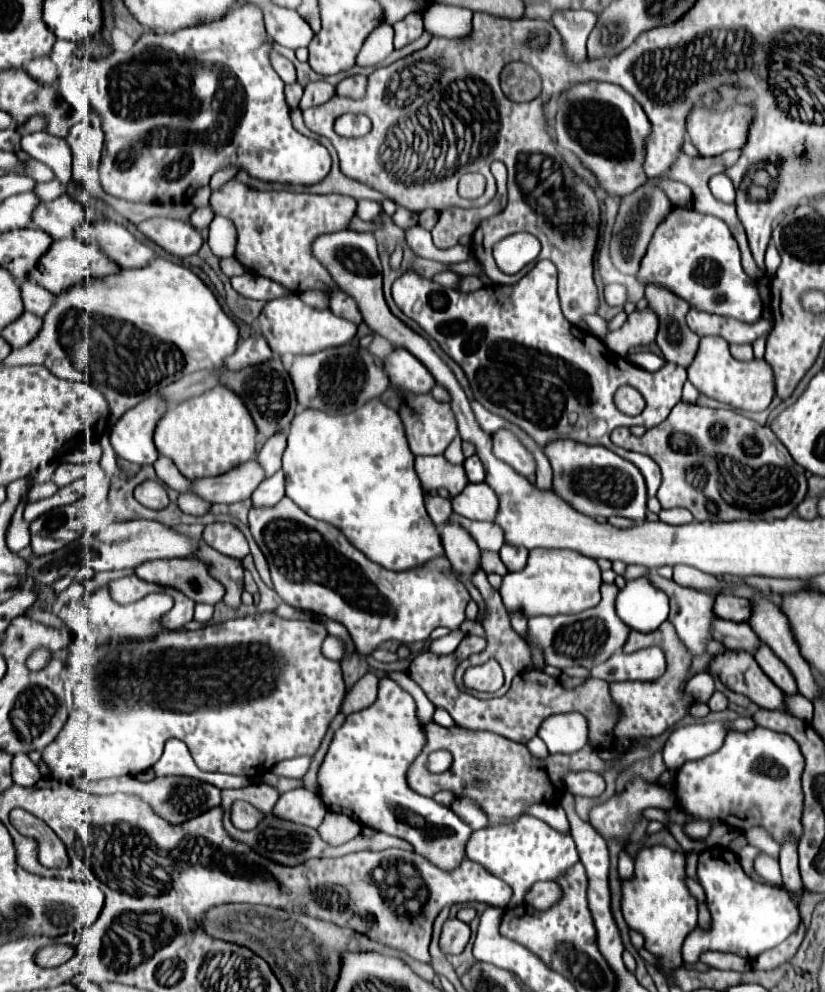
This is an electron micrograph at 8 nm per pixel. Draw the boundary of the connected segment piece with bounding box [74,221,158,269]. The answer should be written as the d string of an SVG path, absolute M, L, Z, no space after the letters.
M100 221L94 225L84 223L74 237L82 241L94 239L100 247L104 247L104 251L108 251L108 255L112 255L112 259L116 259L116 263L120 263L120 267L126 269L146 267L158 257L154 249L140 243L124 225L114 221Z

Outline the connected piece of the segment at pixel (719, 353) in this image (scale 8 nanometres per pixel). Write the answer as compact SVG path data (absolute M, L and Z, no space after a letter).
M708 335L700 341L696 359L688 367L688 379L706 397L734 405L736 409L744 411L764 411L774 395L772 369L768 369L766 361L756 358L753 358L751 363L736 361L728 351L728 341L718 335Z

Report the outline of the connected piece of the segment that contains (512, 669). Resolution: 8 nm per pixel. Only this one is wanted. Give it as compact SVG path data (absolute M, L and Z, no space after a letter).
M478 569L478 571L472 575L472 583L474 583L474 587L482 593L482 597L484 597L484 601L486 601L486 605L488 605L488 615L486 615L486 619L482 621L482 627L486 629L486 641L488 641L488 647L486 647L486 651L472 654L468 659L464 659L464 663L460 663L458 669L456 669L454 681L456 681L458 689L464 691L464 685L462 685L462 675L464 675L464 671L466 671L468 667L472 667L472 665L482 665L482 663L486 663L490 657L496 657L498 663L500 663L502 669L504 669L506 683L504 683L504 687L502 687L500 691L496 691L496 693L492 693L492 695L504 695L504 693L510 689L510 681L512 681L512 677L514 677L516 673L520 673L520 671L524 671L524 669L532 669L530 651L528 651L526 641L524 641L524 639L510 627L510 619L508 619L508 613L506 613L506 609L504 609L504 605L502 605L500 593L488 583L488 577L486 577L486 573L484 573L482 569Z

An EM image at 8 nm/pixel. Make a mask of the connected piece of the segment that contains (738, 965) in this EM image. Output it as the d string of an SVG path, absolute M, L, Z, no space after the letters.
M706 951L706 953L702 953L700 961L714 969L732 969L732 971L740 971L740 973L750 969L750 963L746 959L732 955L732 953L720 953L720 951Z

